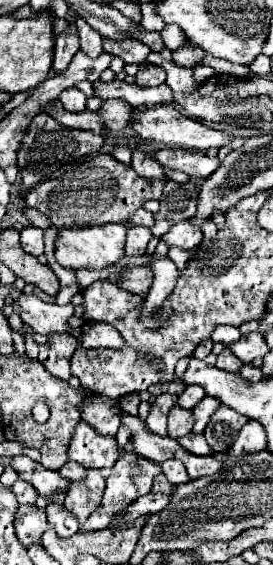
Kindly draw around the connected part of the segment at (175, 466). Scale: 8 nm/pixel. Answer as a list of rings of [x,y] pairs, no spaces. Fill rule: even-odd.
[[[170,459],[170,461],[164,461],[162,463],[162,473],[166,475],[166,479],[172,483],[172,485],[180,485],[180,483],[186,483],[190,477],[186,473],[186,467],[182,465],[182,461],[176,461],[176,459]]]

